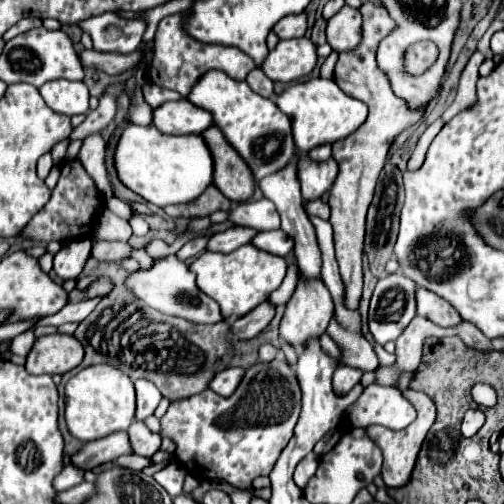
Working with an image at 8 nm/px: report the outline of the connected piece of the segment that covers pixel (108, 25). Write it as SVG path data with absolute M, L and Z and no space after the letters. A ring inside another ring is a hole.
M103 13L79 25L93 39L93 49L109 53L133 53L143 41L147 23L143 19L123 19L117 13Z

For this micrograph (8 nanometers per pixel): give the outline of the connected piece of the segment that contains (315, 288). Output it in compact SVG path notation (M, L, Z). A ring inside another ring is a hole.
M299 277L297 293L293 293L293 297L289 299L285 315L279 325L279 339L289 343L291 347L297 345L299 349L303 349L311 339L327 331L331 317L333 317L333 299L329 297L329 291L325 289L325 285L321 281L301 281Z

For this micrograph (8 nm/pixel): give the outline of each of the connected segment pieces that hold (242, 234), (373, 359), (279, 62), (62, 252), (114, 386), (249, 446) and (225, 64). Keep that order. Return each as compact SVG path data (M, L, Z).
M229 227L227 231L223 233L215 233L209 243L207 243L207 249L209 251L221 251L221 253L231 253L243 245L247 245L259 231L257 229L251 229L251 227Z
M335 319L331 321L331 327L329 327L327 333L341 345L341 349L343 349L343 363L345 365L359 367L365 373L379 367L379 357L377 357L373 345L365 337L349 333L349 331L343 331L337 325Z
M283 39L263 63L263 73L271 81L291 83L307 77L317 65L317 47L311 39Z
M81 237L77 241L71 241L69 245L63 245L53 259L53 271L61 279L77 279L91 257L91 239Z
M91 365L81 369L65 385L65 419L73 437L79 441L95 441L115 431L129 429L135 419L135 389L133 381L113 365Z
M285 361L271 363L255 363L245 371L245 377L237 391L231 397L221 397L211 389L205 393L197 393L195 397L177 399L169 405L167 413L161 417L161 437L167 437L175 443L175 457L187 469L187 473L197 479L223 479L235 487L247 489L251 481L259 475L269 475L281 449L289 443L293 435L293 427L301 413L301 391L297 385L297 377L293 377L293 369Z
M175 13L159 21L155 39L153 39L153 63L147 71L147 79L159 87L173 89L183 97L189 95L195 81L209 69L221 69L229 77L243 81L251 69L255 69L253 59L247 57L237 47L227 47L219 44L201 43L193 39L185 29L185 13Z

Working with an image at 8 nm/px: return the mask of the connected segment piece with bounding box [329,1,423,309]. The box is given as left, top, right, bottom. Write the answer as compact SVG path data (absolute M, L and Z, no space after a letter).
M367 1L359 7L359 11L363 15L363 41L357 49L357 75L335 75L335 83L347 95L367 103L369 117L365 125L361 125L361 129L357 129L357 133L349 137L349 141L339 141L339 145L333 145L333 159L339 163L339 175L337 181L333 183L333 189L329 191L329 207L331 207L329 221L333 225L335 257L339 263L341 279L345 281L345 303L349 303L351 309L357 309L361 287L363 287L361 253L363 253L363 237L365 237L365 215L373 199L375 183L387 161L387 153L395 137L401 135L405 129L413 127L423 117L423 113L411 113L407 103L391 91L389 81L383 81L383 75L377 75L377 63L375 63L377 45L383 37L387 37L393 29L397 29L397 23L391 19L383 3L375 5Z

